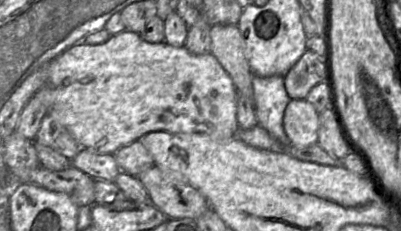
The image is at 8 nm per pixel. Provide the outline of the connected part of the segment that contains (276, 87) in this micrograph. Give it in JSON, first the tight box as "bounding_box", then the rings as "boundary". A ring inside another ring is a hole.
{"bounding_box":[251,74,291,146],"boundary":[[[253,74],[251,83],[257,125],[283,146],[290,146],[283,128],[283,116],[291,99],[285,90],[283,77],[261,77]]]}

